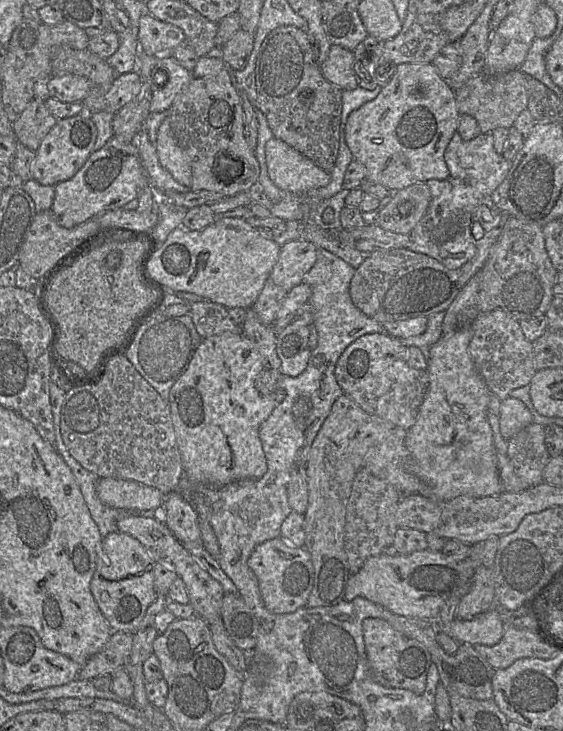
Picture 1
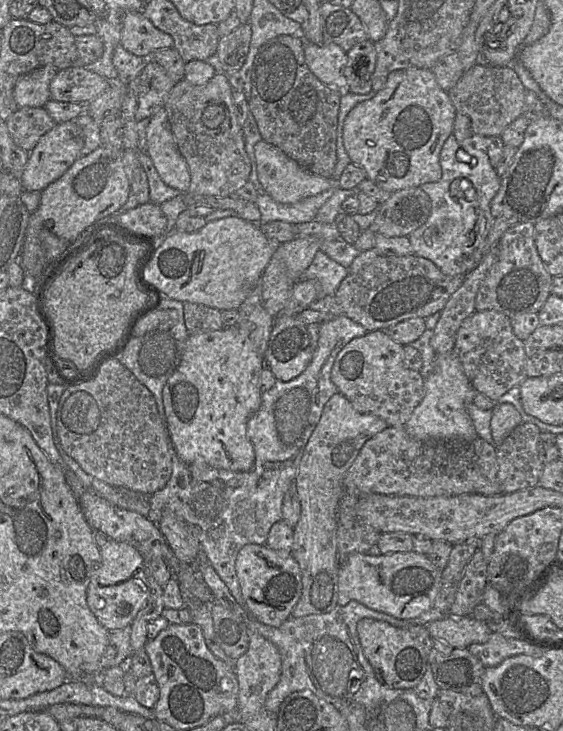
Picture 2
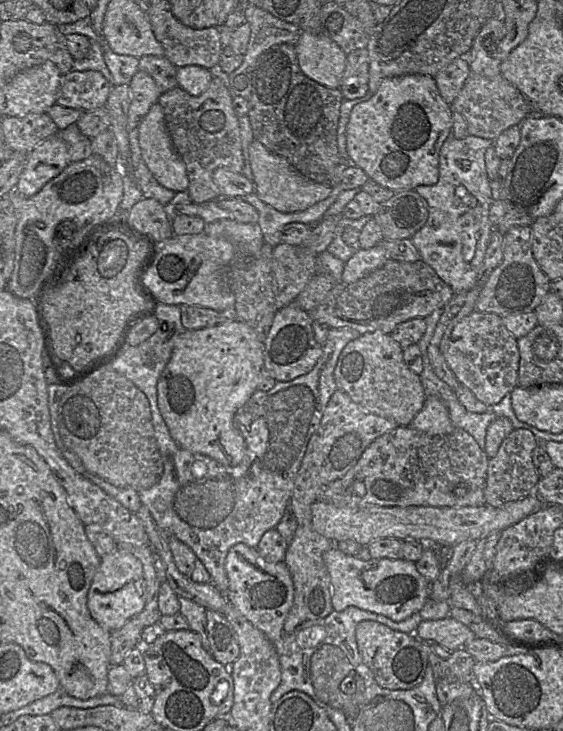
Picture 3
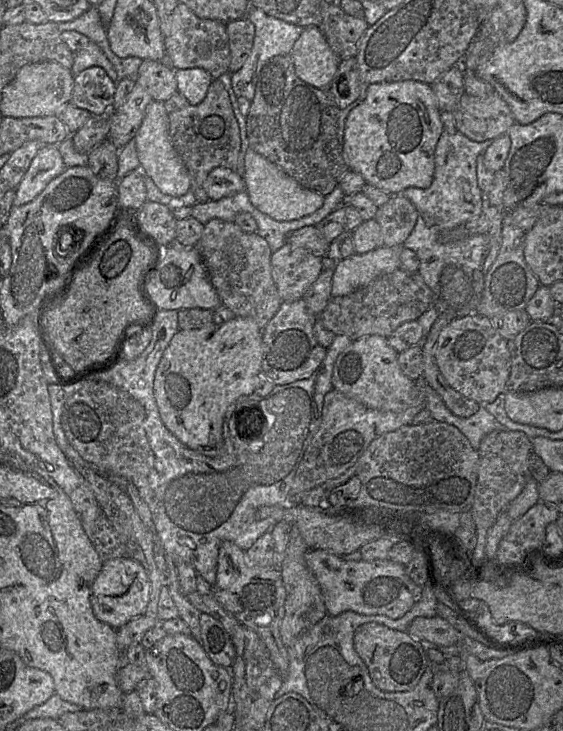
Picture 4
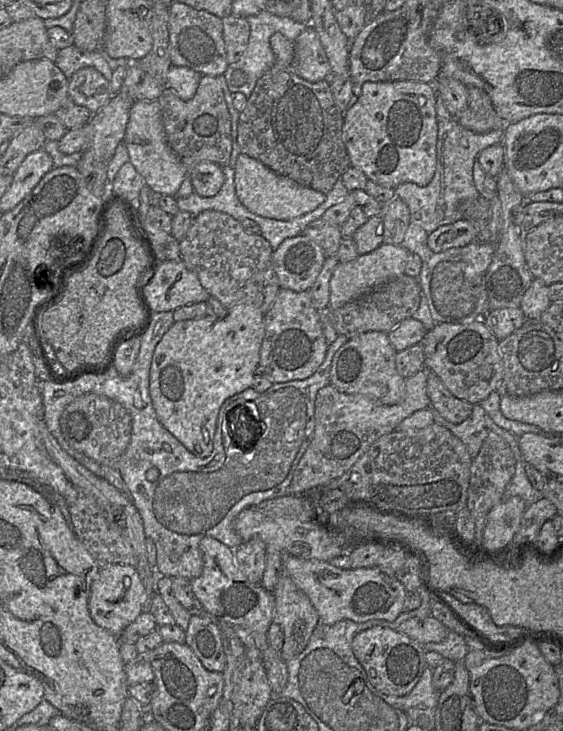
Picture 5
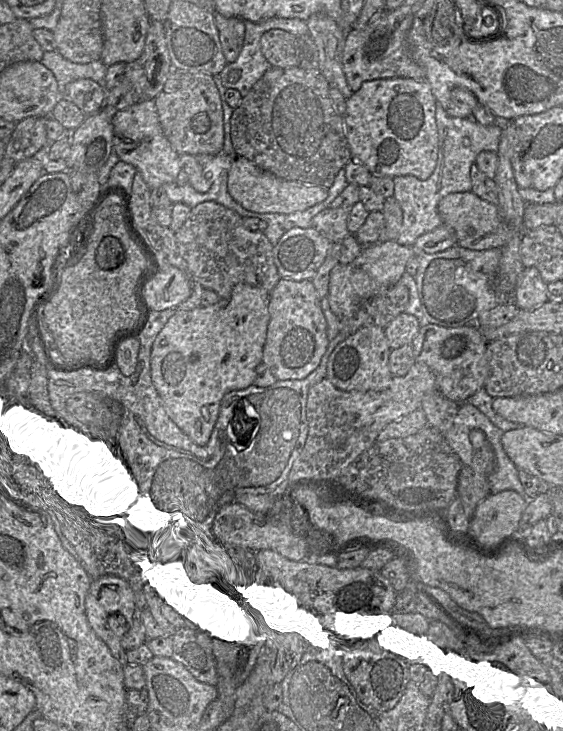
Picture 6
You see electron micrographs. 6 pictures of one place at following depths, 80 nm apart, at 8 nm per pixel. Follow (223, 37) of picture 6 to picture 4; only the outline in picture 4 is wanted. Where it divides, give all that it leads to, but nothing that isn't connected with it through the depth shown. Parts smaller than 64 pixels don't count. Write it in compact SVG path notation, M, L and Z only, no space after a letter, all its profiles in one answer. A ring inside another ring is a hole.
M246 18L229 21L225 27L230 51L229 72L233 73L243 66L250 53L255 27Z

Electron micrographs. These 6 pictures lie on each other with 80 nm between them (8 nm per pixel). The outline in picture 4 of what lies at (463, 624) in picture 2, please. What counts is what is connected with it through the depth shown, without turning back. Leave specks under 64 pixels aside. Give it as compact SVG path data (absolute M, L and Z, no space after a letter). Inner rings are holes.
M438 616L415 618L409 625L407 633L416 641L428 641L438 647L452 646L463 638L458 630Z

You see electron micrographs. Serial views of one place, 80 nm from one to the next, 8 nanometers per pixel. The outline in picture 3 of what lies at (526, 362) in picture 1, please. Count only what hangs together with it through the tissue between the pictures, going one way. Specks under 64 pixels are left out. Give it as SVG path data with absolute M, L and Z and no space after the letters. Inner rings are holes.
M473 311L464 317L442 342L442 353L457 380L487 406L497 404L517 386L520 359L517 339L497 314Z

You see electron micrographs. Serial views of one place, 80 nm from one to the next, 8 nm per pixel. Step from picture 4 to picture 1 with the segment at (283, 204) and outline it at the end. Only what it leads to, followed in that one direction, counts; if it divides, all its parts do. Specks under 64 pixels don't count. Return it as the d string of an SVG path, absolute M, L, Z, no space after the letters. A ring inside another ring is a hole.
M278 138L266 142L265 160L269 178L282 191L306 193L330 182L330 173Z

